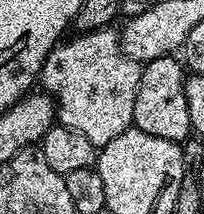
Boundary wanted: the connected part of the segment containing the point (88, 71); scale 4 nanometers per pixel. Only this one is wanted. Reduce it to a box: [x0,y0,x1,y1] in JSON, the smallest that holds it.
[39,27,142,146]

